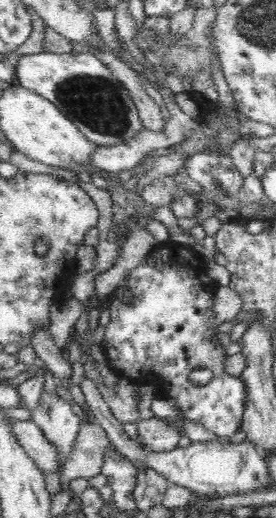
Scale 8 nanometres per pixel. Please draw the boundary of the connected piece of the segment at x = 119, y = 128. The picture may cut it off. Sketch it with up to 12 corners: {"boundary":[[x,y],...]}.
{"boundary":[[33,53],[20,85],[99,146],[145,130],[130,89],[95,53]]}

